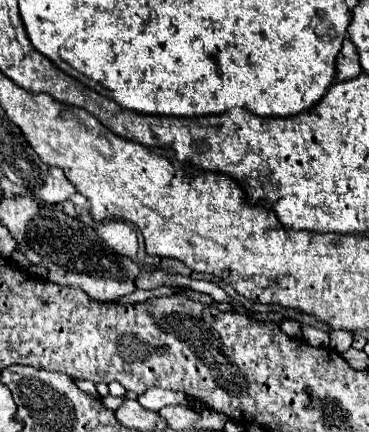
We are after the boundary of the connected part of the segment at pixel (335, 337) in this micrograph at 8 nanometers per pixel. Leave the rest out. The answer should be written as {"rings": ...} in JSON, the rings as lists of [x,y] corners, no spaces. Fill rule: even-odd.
{"rings":[[[330,329],[330,347],[336,349],[338,353],[344,353],[352,345],[352,331],[342,331],[342,329]]]}

